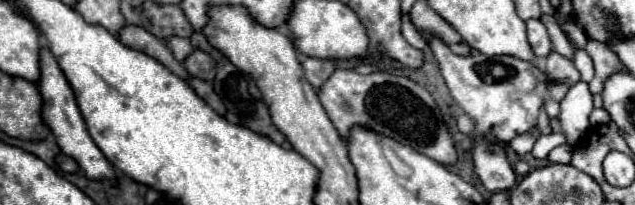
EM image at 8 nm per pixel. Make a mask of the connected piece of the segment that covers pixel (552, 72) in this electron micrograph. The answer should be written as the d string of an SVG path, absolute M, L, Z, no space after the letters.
M550 52L550 56L546 56L544 70L548 74L548 80L552 82L550 96L558 102L566 96L568 88L580 80L580 72L576 70L574 62L560 56L558 52Z

